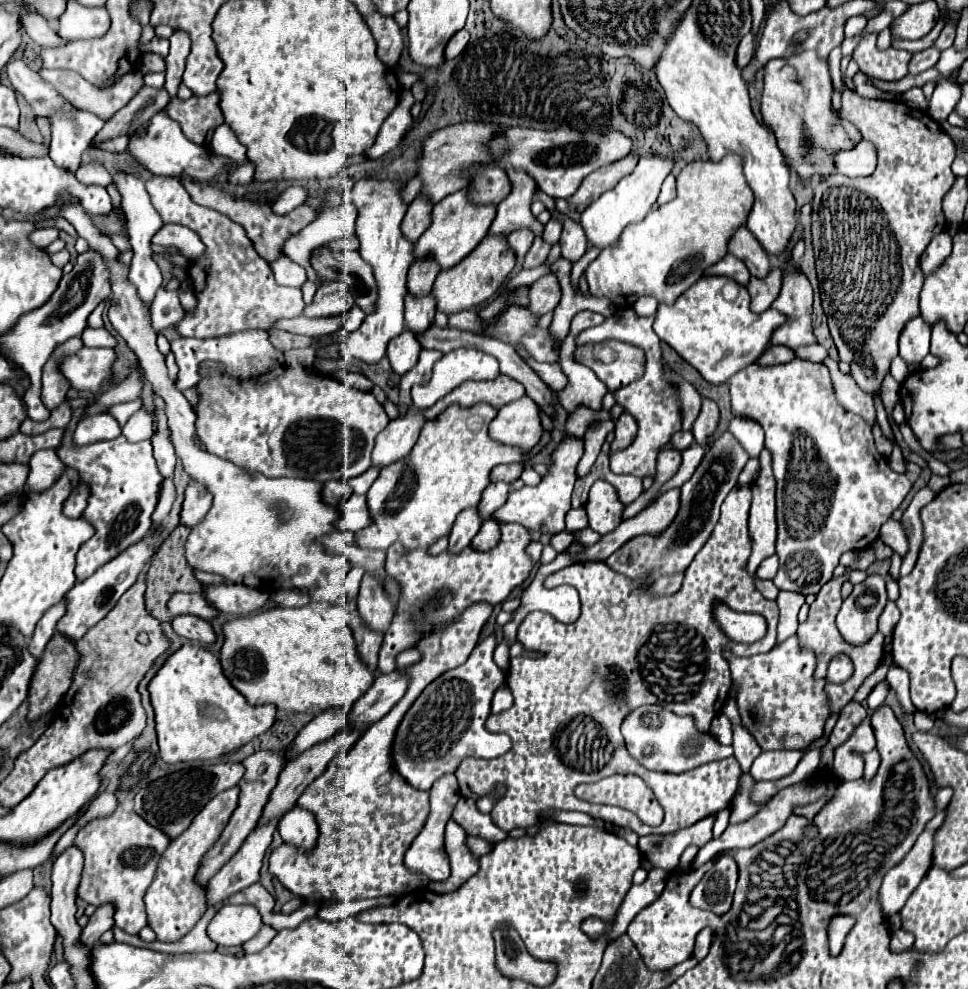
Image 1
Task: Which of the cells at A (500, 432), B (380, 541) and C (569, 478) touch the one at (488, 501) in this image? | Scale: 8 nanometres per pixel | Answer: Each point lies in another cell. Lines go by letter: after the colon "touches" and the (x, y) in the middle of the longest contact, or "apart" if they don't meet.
A: apart
B: touches (482, 492)
C: touches (501, 505)

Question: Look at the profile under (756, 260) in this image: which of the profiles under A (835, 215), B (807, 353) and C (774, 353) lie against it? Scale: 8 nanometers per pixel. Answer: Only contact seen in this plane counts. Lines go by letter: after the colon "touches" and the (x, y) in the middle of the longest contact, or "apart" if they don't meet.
A: apart
B: apart
C: apart

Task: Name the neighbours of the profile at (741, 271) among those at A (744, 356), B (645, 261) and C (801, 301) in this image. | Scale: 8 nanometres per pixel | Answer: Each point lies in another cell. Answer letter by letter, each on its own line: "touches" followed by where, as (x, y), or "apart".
A: touches (726, 277)
B: touches (714, 264)
C: apart

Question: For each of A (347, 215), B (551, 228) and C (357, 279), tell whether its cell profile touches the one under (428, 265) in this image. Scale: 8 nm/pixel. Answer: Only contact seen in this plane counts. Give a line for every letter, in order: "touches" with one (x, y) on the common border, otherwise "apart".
A: apart
B: apart
C: apart

